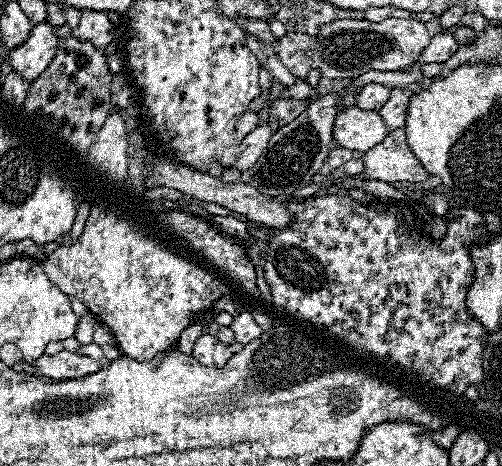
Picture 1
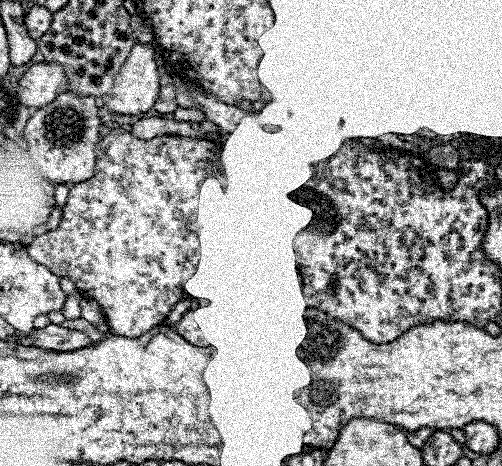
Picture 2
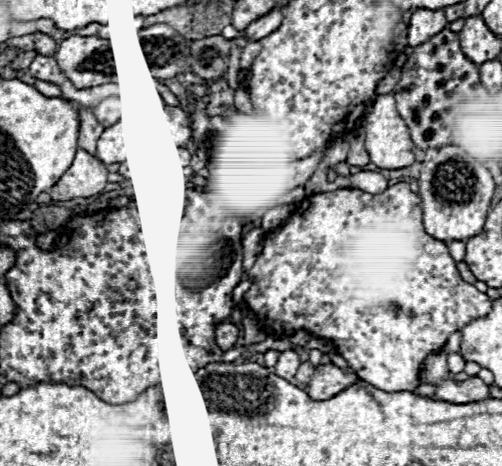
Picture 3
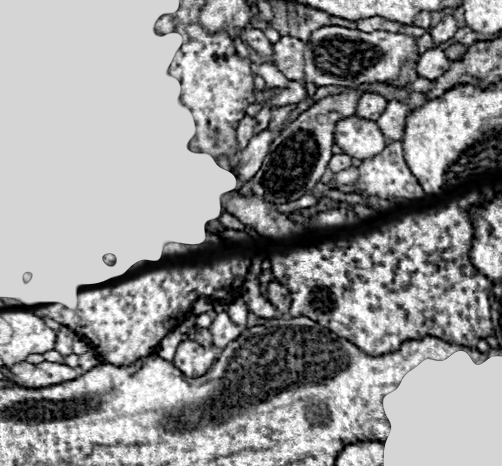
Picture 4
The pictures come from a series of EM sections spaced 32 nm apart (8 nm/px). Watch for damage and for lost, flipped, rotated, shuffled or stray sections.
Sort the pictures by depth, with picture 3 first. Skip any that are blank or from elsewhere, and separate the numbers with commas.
3, 2, 1, 4

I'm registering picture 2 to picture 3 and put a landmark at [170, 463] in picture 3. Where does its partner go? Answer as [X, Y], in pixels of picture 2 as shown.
[320, 400]

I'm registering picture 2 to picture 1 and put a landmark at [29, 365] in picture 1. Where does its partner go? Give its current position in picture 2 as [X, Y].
[19, 337]

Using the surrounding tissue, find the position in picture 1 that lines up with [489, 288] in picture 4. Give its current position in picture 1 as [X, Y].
[483, 334]

